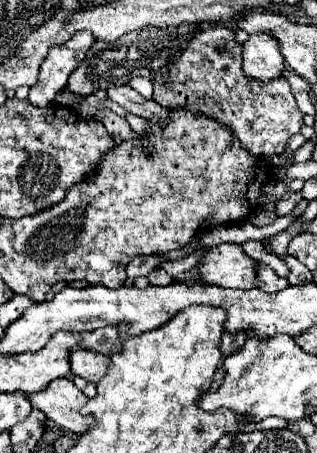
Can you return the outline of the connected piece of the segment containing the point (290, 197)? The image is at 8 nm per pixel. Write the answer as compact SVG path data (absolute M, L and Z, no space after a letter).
M287 191L281 199L275 201L275 215L277 217L283 217L283 215L289 215L293 211L293 207L301 201L301 191Z

